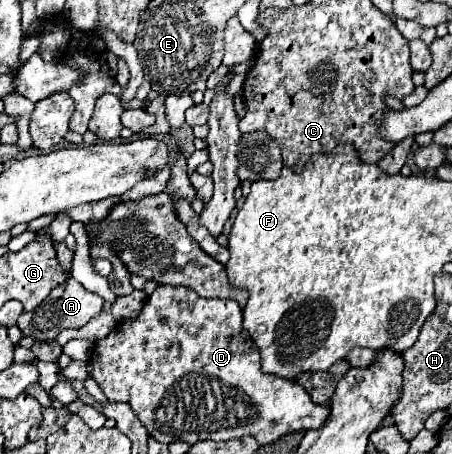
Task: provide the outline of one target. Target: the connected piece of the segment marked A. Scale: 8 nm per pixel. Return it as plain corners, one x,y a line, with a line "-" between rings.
67,275
67,279
59,287
55,287
49,293
49,297
35,311
19,315
17,327
23,331
23,335
35,337
39,341
51,341
51,339
57,337
57,333
61,329
83,327
87,321
91,321
93,317
97,317
103,311
103,305
105,305
103,297
99,297
97,293
87,291
81,283
77,283
75,279
71,279
71,275

